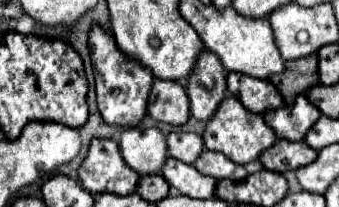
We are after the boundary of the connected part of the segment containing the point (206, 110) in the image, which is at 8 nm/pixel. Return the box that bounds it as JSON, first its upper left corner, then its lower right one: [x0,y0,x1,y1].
[188,50,228,122]

